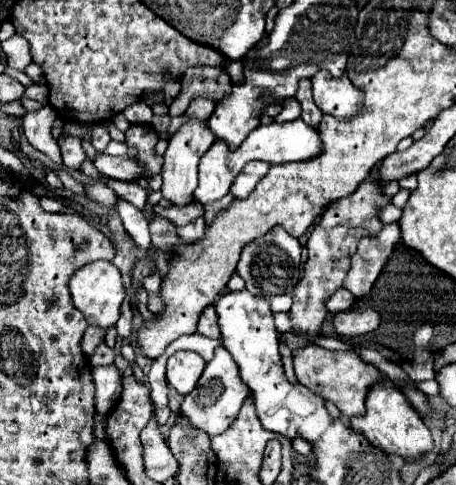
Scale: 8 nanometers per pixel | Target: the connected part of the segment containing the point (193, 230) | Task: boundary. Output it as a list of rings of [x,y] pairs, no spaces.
[[[196,219],[196,223],[190,223],[188,227],[178,227],[180,231],[180,237],[184,239],[184,243],[196,243],[204,237],[206,233],[206,225],[204,225],[204,219]]]

